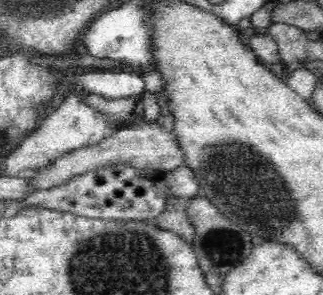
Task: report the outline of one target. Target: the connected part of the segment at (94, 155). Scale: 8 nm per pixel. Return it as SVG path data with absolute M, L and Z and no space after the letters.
M137 118L131 125L118 129L111 137L103 139L97 145L91 147L81 147L73 153L65 153L53 163L43 169L37 169L26 176L31 180L33 189L49 189L71 179L71 176L95 171L98 167L107 167L116 163L127 163L136 168L151 167L153 169L162 169L173 171L181 165L185 165L185 156L183 150L177 142L177 136L173 130L166 131L161 127L157 118L152 122L147 122L145 118Z

